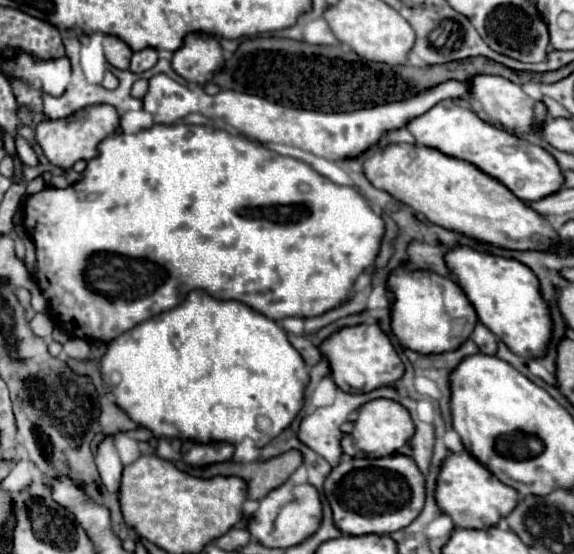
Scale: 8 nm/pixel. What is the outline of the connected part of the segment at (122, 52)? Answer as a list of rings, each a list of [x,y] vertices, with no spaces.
[[[105,35],[103,47],[105,47],[105,57],[113,67],[117,67],[117,69],[129,67],[129,57],[133,55],[133,51],[123,39],[119,39],[115,35]]]

